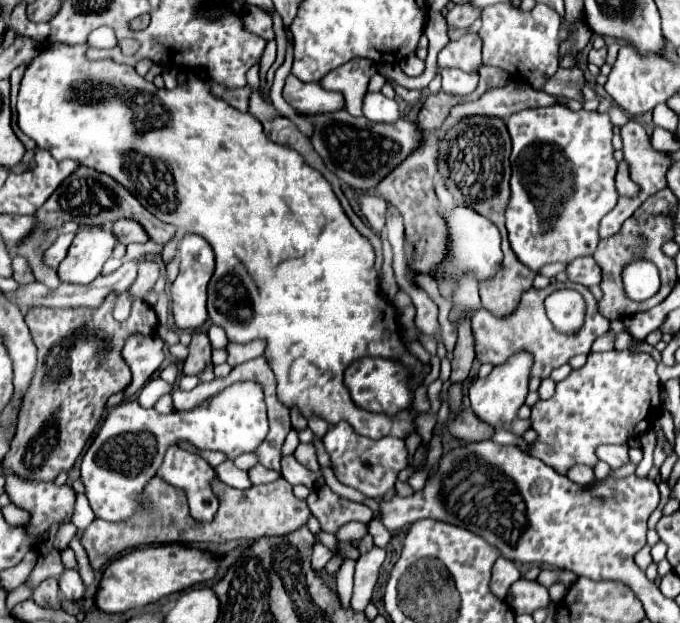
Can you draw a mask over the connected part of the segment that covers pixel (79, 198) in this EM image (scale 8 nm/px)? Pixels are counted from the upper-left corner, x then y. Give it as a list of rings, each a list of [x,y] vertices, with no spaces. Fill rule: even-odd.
[[[78,166],[76,172],[72,172],[72,176],[68,176],[68,180],[64,180],[60,184],[60,188],[56,188],[56,192],[52,192],[52,196],[36,212],[36,218],[38,218],[38,226],[32,230],[32,234],[18,248],[10,250],[10,256],[26,258],[26,262],[34,270],[36,280],[46,284],[48,288],[56,288],[56,284],[60,284],[60,280],[54,270],[44,266],[42,254],[56,240],[62,224],[68,220],[74,220],[80,226],[106,226],[120,218],[132,218],[146,230],[146,234],[154,242],[168,242],[176,232],[176,228],[172,224],[160,222],[156,216],[152,216],[122,184],[116,184],[116,180],[112,180],[110,176],[104,176],[102,172],[96,172],[96,170],[84,168],[84,166]]]

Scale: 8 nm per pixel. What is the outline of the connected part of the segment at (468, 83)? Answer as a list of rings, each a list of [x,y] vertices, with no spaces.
[[[444,68],[442,74],[442,90],[454,96],[466,96],[478,86],[478,72],[460,72],[458,68]]]

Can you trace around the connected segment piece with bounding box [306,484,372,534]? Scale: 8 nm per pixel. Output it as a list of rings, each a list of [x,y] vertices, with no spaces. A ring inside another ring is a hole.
[[[326,484],[312,490],[306,502],[308,502],[310,512],[318,518],[320,528],[332,534],[346,522],[358,520],[358,522],[368,524],[372,520],[372,510],[366,504],[340,498]]]

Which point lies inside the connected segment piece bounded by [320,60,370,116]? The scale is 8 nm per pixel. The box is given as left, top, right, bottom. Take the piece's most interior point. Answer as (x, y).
(351, 79)

